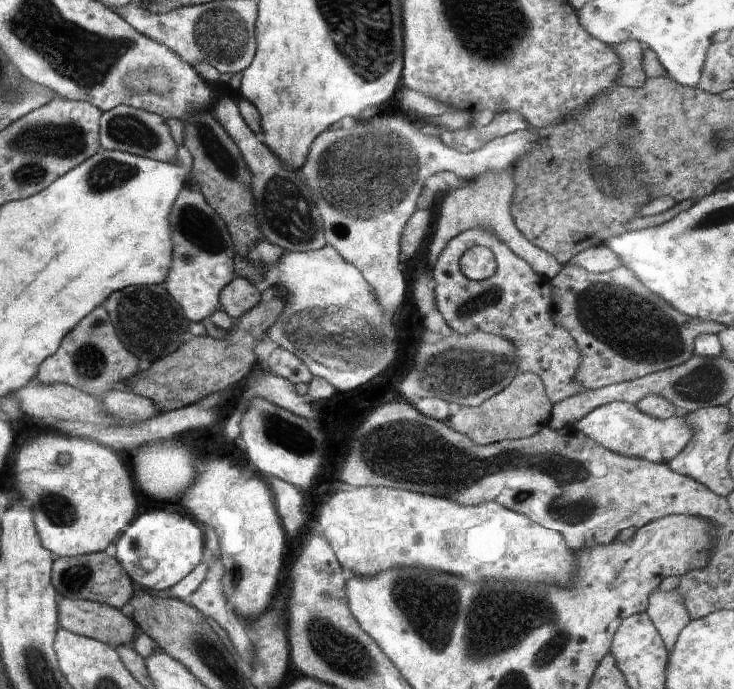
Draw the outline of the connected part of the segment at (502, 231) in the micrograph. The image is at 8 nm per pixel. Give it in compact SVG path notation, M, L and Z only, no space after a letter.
M502 171L496 174L480 174L478 180L474 184L470 184L470 188L454 190L446 196L442 194L442 204L440 204L440 210L438 210L438 218L436 218L436 222L433 222L434 232L430 234L430 246L428 246L428 262L430 262L432 268L434 268L447 243L454 236L473 227L486 227L494 231L496 237L504 241L514 254L522 258L522 261L525 261L534 270L535 274L546 279L554 279L562 268L558 260L544 250L530 244L516 229L510 213L515 191L516 184L513 180L512 171Z

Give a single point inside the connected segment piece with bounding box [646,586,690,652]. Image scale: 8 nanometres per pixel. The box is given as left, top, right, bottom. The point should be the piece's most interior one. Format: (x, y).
(666, 610)

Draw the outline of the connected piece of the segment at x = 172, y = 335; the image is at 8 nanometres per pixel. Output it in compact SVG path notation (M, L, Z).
M164 283L124 288L110 294L102 306L107 311L118 339L138 360L152 363L193 338L188 331L191 322L186 320L181 307L168 293Z

